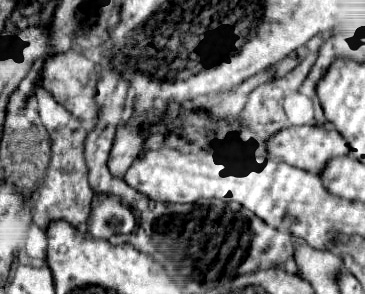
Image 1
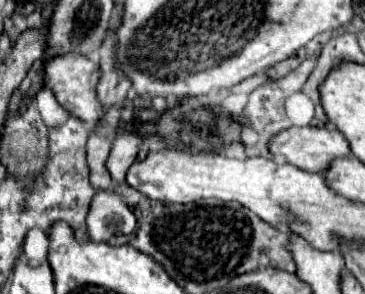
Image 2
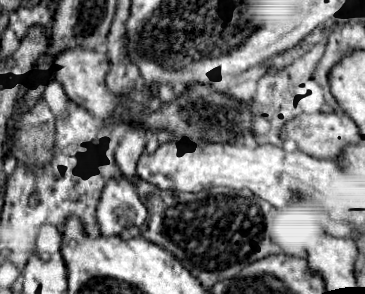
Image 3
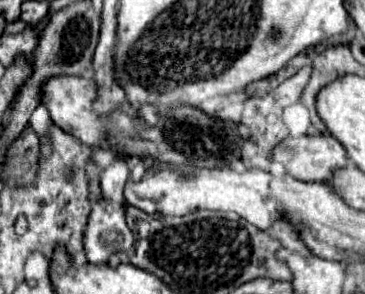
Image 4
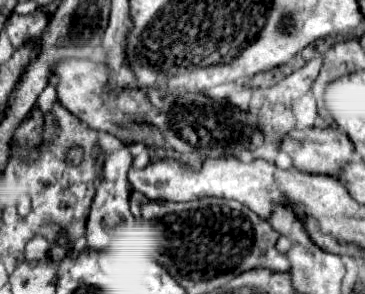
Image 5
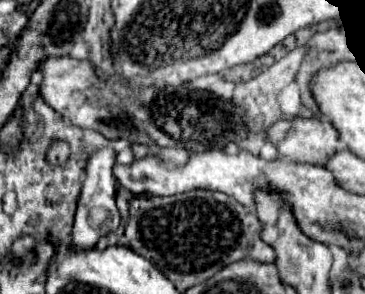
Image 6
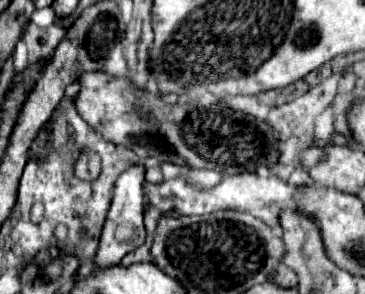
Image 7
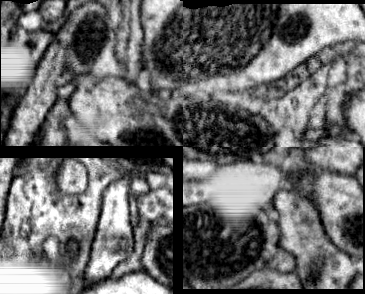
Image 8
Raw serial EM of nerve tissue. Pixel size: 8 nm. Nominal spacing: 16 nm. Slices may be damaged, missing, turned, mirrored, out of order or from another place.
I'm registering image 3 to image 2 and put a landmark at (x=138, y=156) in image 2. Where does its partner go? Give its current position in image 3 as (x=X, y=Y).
(x=147, y=147)

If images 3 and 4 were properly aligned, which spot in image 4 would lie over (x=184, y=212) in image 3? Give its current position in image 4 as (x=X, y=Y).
(x=171, y=236)

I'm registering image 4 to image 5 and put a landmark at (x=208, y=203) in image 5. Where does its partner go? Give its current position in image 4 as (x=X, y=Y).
(x=205, y=216)

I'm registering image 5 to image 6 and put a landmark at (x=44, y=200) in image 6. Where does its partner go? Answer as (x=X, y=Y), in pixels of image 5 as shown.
(x=58, y=203)

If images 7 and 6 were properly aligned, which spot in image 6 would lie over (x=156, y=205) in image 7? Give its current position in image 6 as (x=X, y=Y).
(x=128, y=188)

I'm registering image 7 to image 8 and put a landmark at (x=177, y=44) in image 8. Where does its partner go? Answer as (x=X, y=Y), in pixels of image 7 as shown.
(x=187, y=49)

